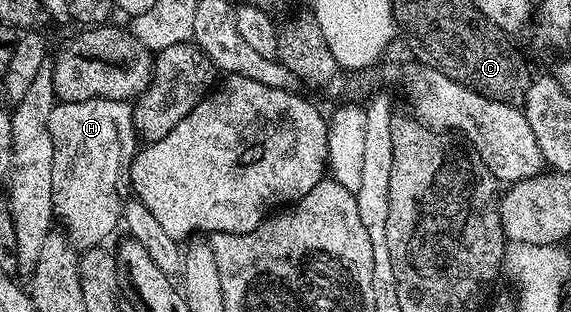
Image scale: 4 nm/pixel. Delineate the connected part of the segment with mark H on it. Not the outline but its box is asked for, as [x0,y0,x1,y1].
[49,99,137,251]

